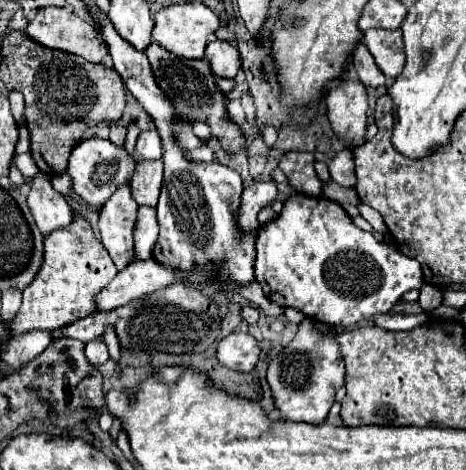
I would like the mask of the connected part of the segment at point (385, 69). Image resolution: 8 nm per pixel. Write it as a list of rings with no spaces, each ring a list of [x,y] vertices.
[[[370,29],[364,33],[364,43],[376,59],[376,65],[388,79],[396,79],[404,69],[404,41],[402,31]]]

